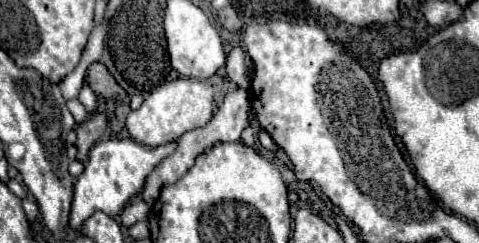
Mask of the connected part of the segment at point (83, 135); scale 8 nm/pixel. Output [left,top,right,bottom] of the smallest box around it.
[76,111,106,163]

